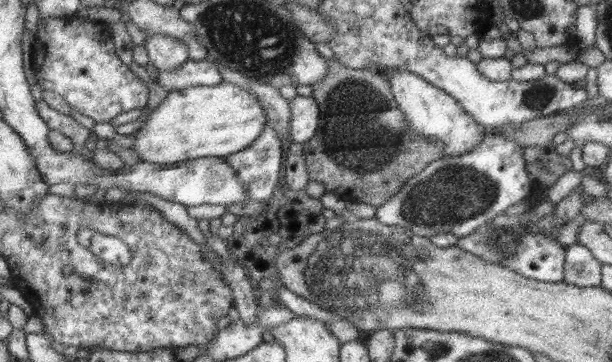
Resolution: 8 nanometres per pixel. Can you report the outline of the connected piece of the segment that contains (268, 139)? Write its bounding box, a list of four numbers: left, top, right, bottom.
[224,123,284,201]

